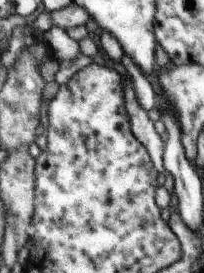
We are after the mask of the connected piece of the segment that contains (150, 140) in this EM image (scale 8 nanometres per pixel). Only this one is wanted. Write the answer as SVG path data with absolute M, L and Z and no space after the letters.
M125 72L122 80L126 81L123 87L124 108L130 118L131 132L136 140L146 148L156 171L160 174L167 174L163 166L165 142L162 141L161 135L156 132L156 128L152 125L147 112L138 104L138 98L136 92L134 92L134 86L132 86L132 76Z

